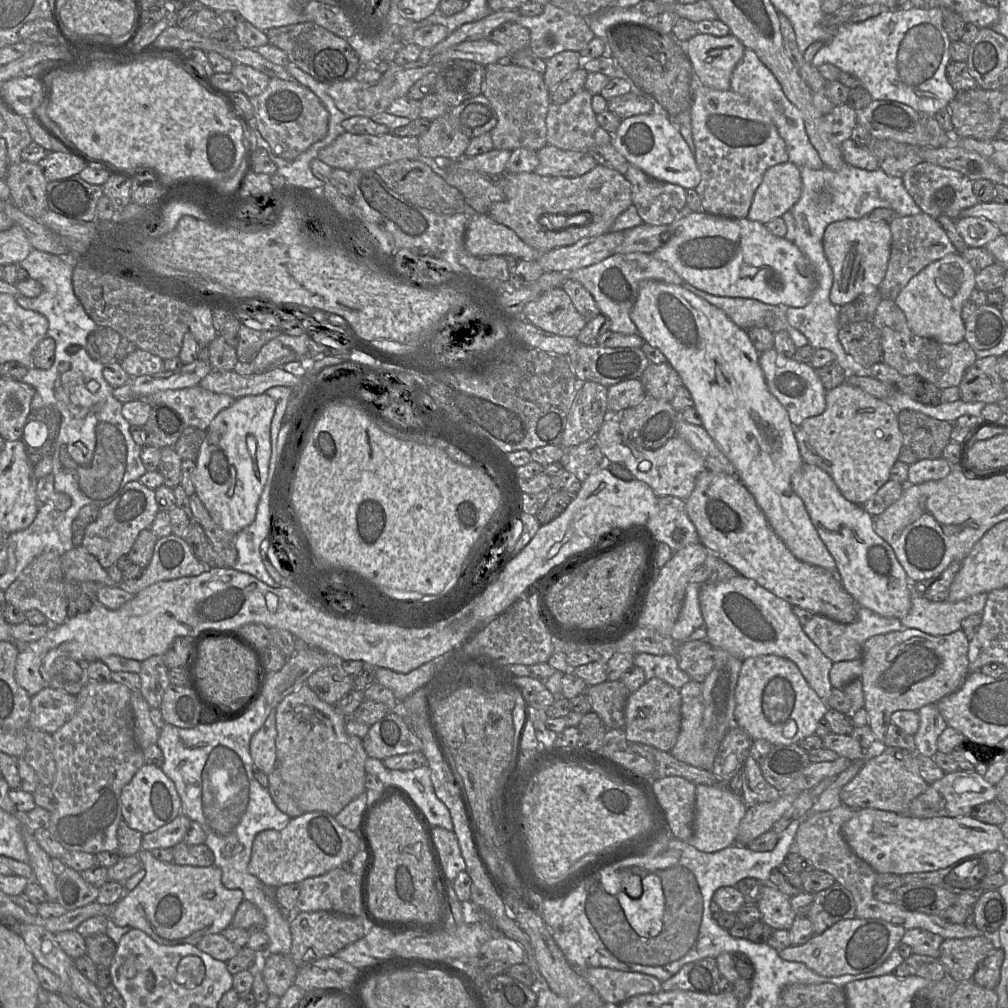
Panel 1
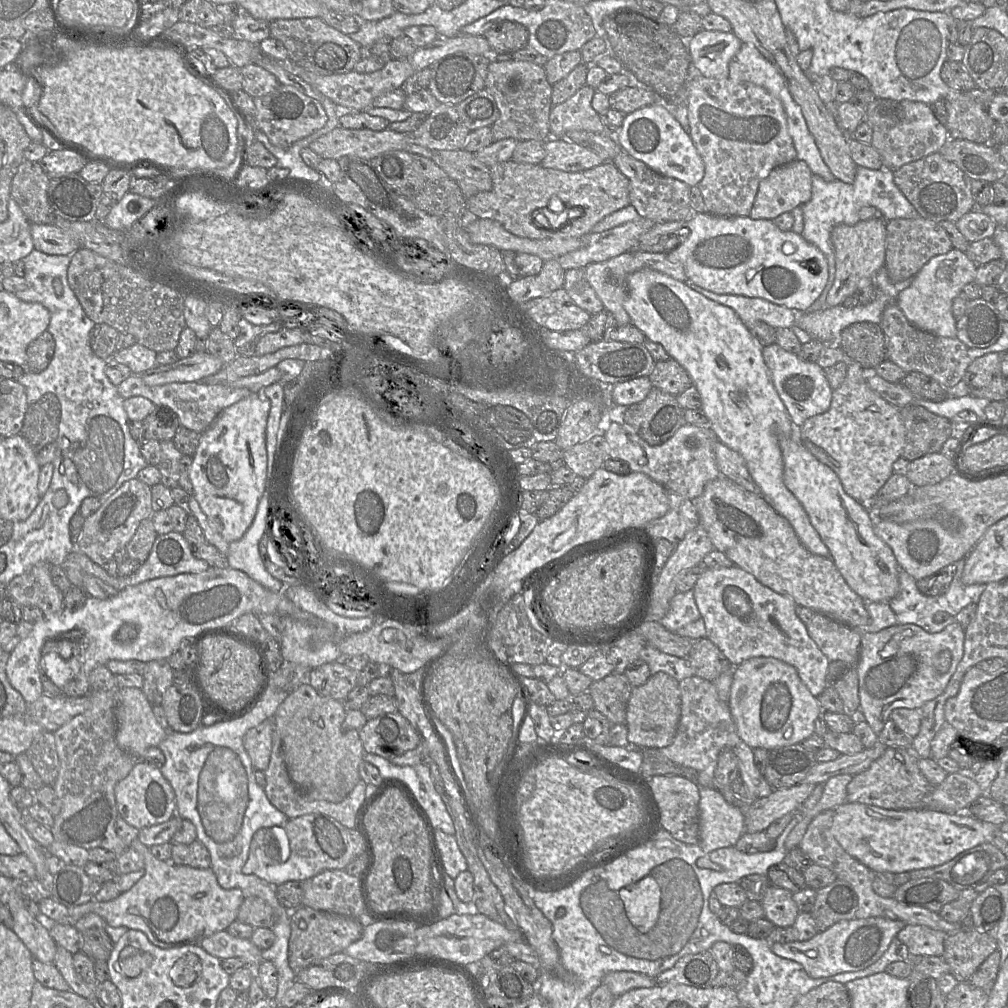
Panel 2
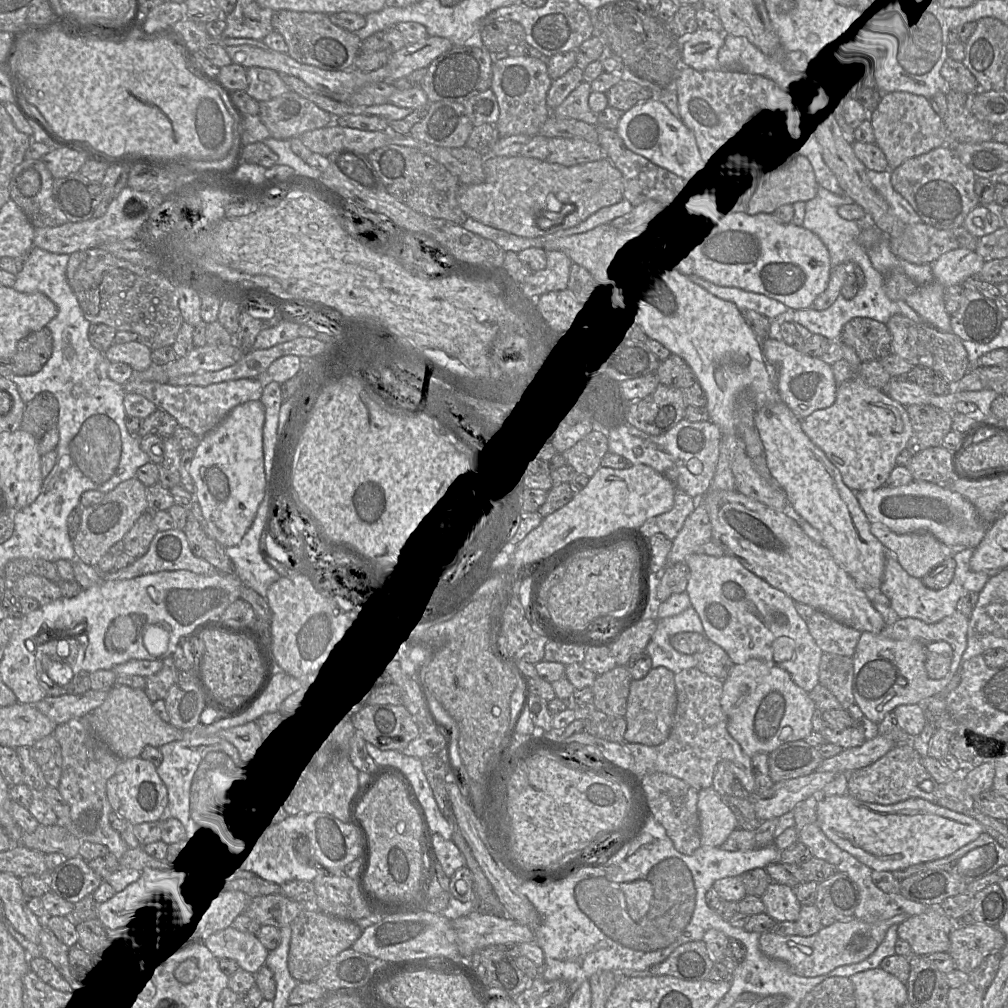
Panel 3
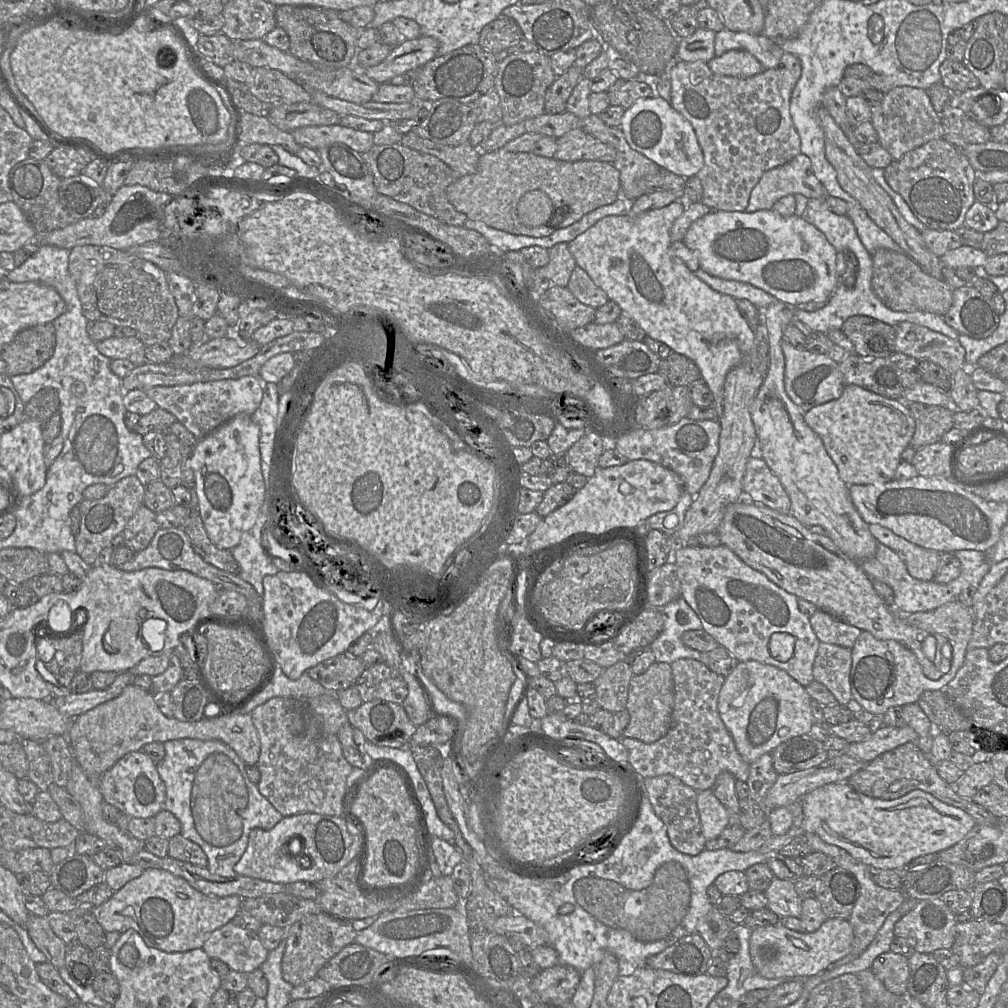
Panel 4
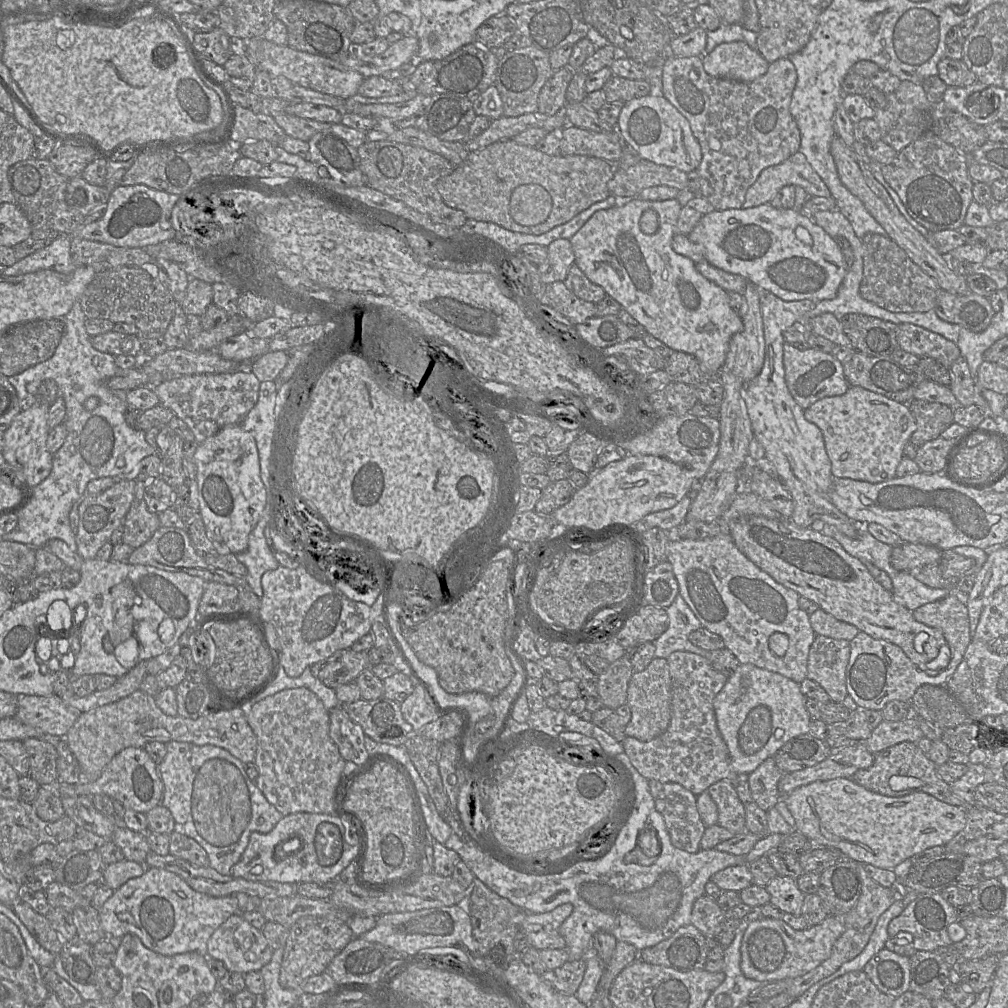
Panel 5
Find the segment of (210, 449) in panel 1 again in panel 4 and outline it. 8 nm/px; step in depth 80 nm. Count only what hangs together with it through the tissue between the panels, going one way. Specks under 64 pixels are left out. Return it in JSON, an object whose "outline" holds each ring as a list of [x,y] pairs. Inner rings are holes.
{"outline":[[[239,414],[203,439],[198,439],[194,446],[191,468],[195,475],[199,499],[198,512],[208,537],[220,549],[231,550],[240,543],[243,534],[255,524],[264,502],[266,485],[261,470],[259,434],[260,428],[251,419],[251,415]]]}

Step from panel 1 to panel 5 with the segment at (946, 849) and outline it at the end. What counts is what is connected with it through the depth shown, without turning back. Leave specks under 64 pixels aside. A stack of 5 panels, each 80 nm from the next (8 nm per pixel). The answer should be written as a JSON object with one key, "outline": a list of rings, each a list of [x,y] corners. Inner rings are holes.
{"outline":[[[852,778],[815,781],[794,789],[782,797],[793,818],[794,830],[802,833],[815,845],[837,848],[851,859],[878,868],[901,868],[906,860],[924,850],[946,845],[966,825],[966,809],[947,804],[923,791],[905,796],[890,797],[872,792]]]}

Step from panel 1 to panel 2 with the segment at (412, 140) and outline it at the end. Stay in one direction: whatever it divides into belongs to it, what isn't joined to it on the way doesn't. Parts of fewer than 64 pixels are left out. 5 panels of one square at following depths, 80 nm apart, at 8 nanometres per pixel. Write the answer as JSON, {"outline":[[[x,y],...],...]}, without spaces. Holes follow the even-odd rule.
{"outline":[[[336,127],[309,145],[321,158],[338,160],[343,156],[353,156],[372,160],[389,150],[405,150],[413,144],[410,134],[400,134],[389,129],[345,129]]]}

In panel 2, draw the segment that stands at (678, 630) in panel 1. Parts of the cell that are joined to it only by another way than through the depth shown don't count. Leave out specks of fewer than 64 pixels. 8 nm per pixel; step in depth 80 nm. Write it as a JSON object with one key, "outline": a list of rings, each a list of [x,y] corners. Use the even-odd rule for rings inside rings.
{"outline":[[[693,589],[686,592],[678,592],[670,601],[669,610],[659,621],[670,632],[698,620],[701,617],[695,602]]]}

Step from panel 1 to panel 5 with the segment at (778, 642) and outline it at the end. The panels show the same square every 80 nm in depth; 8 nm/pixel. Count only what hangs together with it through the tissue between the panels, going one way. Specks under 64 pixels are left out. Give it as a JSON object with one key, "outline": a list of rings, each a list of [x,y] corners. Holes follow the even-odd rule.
{"outline":[[[725,531],[705,539],[669,540],[666,545],[666,561],[671,563],[679,584],[679,594],[701,622],[702,627],[718,634],[725,647],[741,664],[753,664],[759,668],[779,673],[800,684],[807,678],[810,647],[816,637],[810,624],[809,615],[798,605],[800,595],[761,570],[735,545],[731,535]],[[775,633],[786,634],[788,650],[784,656],[777,656],[769,648],[769,638]]]}

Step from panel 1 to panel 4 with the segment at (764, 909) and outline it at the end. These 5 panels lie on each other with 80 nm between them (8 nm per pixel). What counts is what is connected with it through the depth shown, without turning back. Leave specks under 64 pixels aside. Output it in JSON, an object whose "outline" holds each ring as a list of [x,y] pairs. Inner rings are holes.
{"outline":[[[774,877],[763,893],[767,898],[767,908],[780,918],[800,918],[802,899],[796,892],[795,882]]]}

